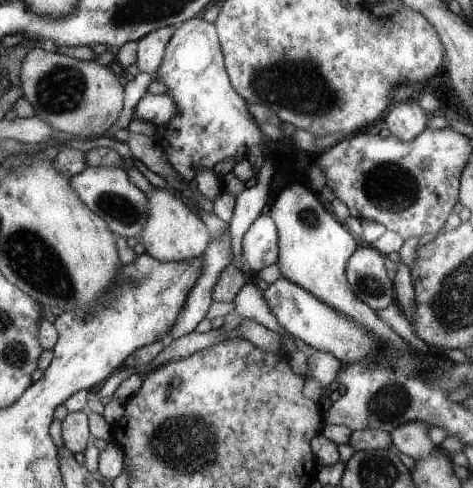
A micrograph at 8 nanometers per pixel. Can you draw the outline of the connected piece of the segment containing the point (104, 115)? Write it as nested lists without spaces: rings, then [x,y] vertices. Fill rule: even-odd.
[[[51,47],[29,50],[21,63],[20,83],[23,97],[31,103],[35,109],[35,115],[68,137],[95,139],[97,135],[105,135],[115,125],[115,121],[123,111],[123,87],[109,67],[103,67],[95,63],[95,60],[73,59],[53,51]]]

